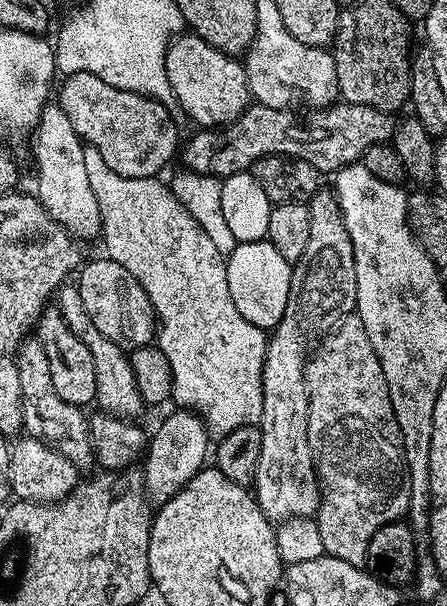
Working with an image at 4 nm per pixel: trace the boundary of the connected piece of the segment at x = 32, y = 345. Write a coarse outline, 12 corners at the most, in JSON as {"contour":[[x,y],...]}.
{"contour":[[40,339],[16,356],[24,431],[85,472],[88,415],[60,398]]}

